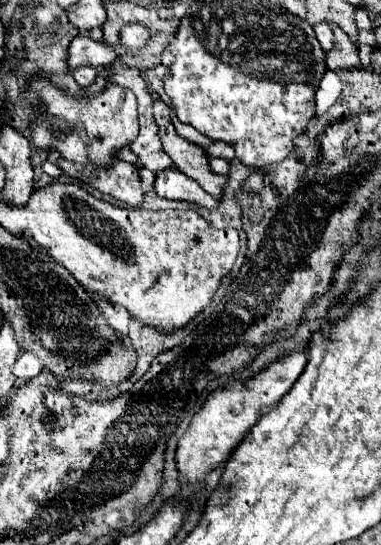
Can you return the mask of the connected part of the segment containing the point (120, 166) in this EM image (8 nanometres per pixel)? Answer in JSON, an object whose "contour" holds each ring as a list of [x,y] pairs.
{"contour":[[[58,159],[56,165],[70,175],[102,193],[108,193],[130,207],[138,207],[142,203],[142,189],[138,169],[122,159],[116,159],[108,171],[94,171],[94,167],[80,167],[80,163],[68,163],[66,159]]]}

